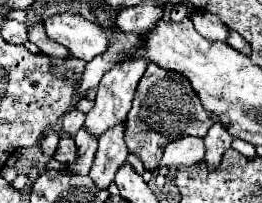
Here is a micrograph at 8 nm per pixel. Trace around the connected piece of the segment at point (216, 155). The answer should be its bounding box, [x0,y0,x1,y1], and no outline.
[205,122,231,166]

